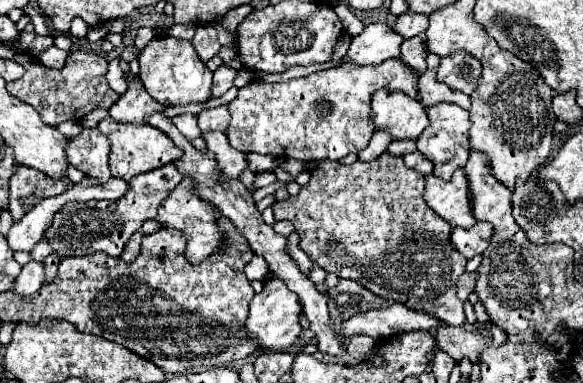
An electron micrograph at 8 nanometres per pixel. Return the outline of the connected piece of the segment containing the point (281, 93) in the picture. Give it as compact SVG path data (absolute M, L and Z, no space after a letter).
M399 57L387 59L379 65L367 65L359 67L353 63L343 63L325 71L311 73L301 79L291 79L285 83L263 83L263 81L251 81L245 87L239 89L237 97L229 103L231 111L231 123L227 129L229 143L247 153L263 153L263 155L275 155L275 157L291 157L299 161L323 161L323 159L341 159L349 153L359 153L363 147L367 147L373 125L371 125L371 97L375 91L387 89L387 91L401 91L411 95L413 99L419 99L419 75L415 69L405 65Z

